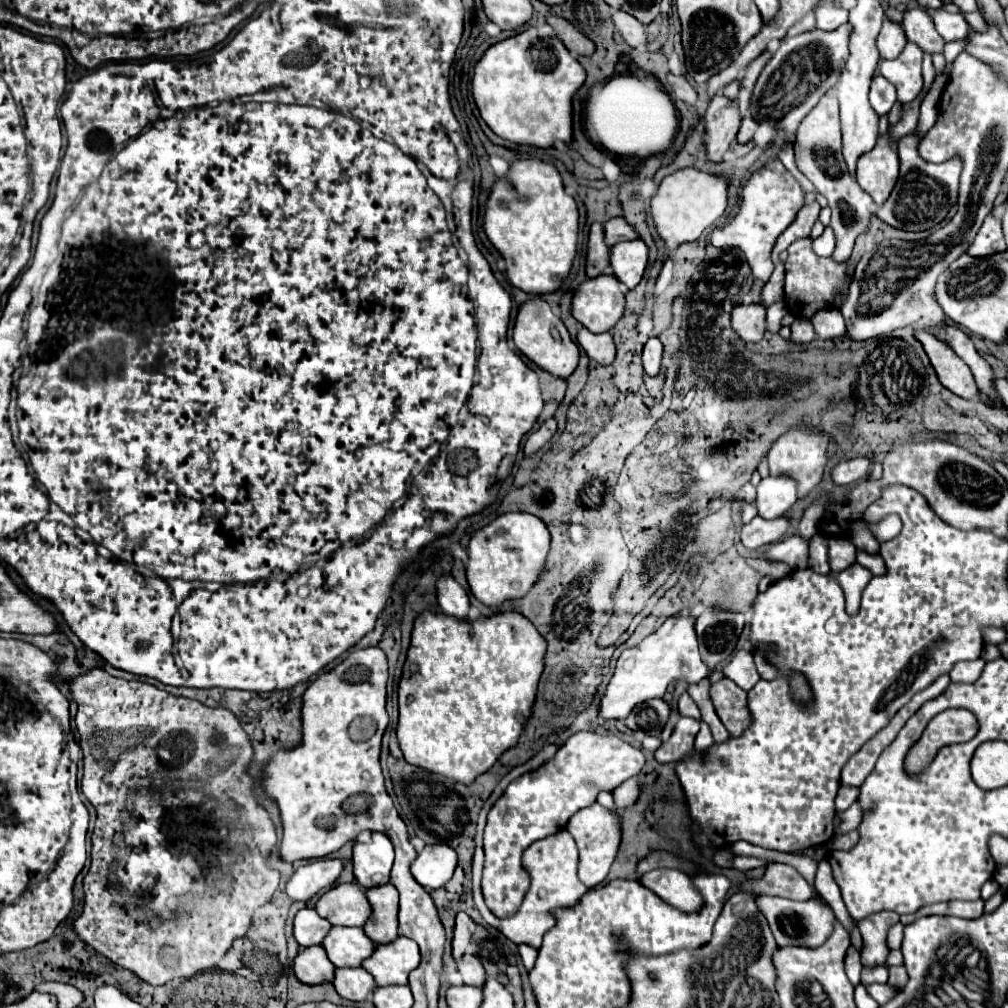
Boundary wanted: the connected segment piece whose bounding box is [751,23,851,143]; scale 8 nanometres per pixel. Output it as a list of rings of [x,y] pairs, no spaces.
[[[851,23],[839,25],[835,31],[811,29],[795,37],[781,39],[779,49],[763,67],[753,89],[753,119],[771,119],[777,129],[789,133],[789,143],[795,137],[801,119],[817,105],[827,89],[839,81],[839,69],[847,61],[847,45],[851,35]]]

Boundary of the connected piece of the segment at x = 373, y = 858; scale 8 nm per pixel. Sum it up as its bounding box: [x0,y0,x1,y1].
[353,833,393,889]

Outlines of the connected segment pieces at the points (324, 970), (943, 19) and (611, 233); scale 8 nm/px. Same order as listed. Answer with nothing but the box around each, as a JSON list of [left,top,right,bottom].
[[293,945,335,985],[933,9,971,41],[605,217,639,247]]

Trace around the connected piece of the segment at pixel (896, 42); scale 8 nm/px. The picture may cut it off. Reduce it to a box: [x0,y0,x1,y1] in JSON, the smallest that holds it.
[877,19,907,59]

